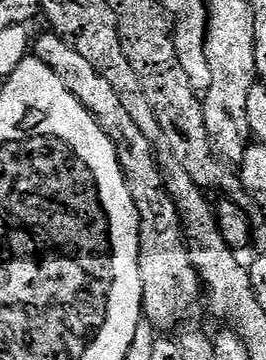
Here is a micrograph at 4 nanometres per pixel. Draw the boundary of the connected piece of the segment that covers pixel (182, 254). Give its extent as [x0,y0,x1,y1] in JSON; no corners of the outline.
[34,30,201,330]

